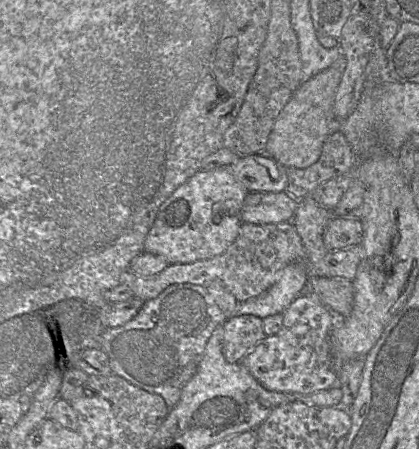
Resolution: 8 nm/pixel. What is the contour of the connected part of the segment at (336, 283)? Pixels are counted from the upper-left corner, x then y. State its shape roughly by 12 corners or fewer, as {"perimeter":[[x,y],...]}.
{"perimeter":[[309,275],[305,292],[329,311],[349,316],[353,282]]}

